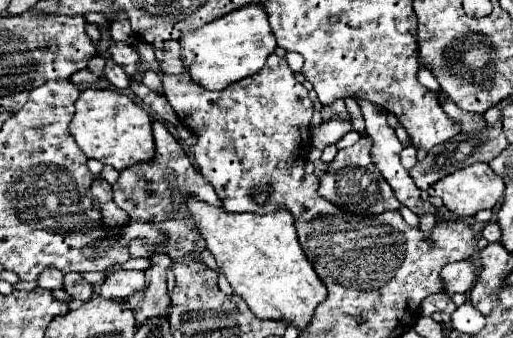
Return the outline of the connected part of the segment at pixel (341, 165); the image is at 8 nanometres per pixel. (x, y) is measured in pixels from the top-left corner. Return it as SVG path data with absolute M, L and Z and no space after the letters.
M362 135L356 145L348 149L340 149L334 161L330 163L326 175L320 179L318 193L348 213L380 215L384 211L394 211L400 207L400 201L394 197L394 191L370 161L370 147L372 147L372 139L368 135Z

